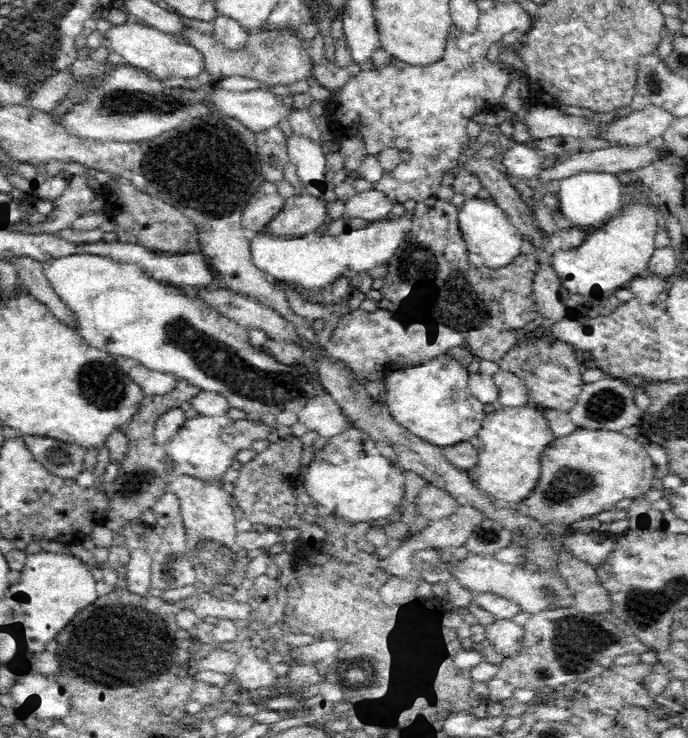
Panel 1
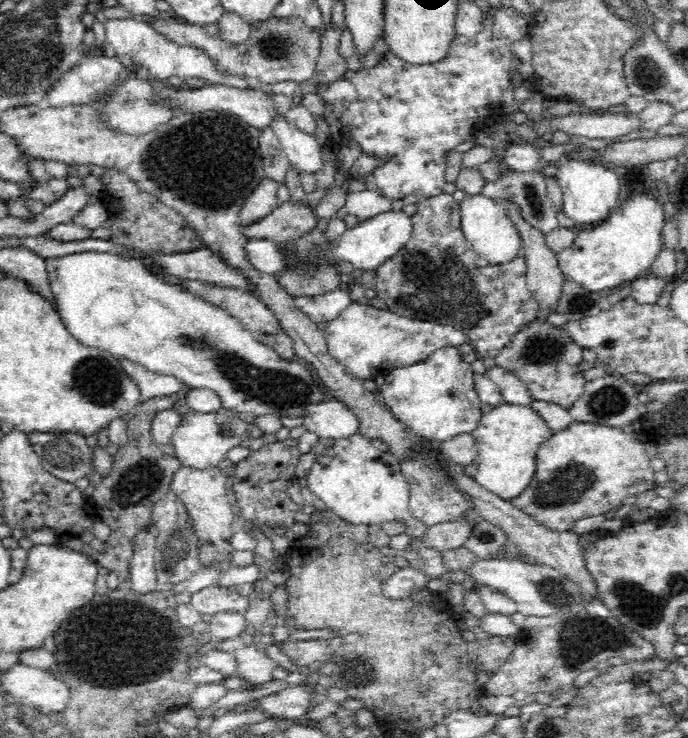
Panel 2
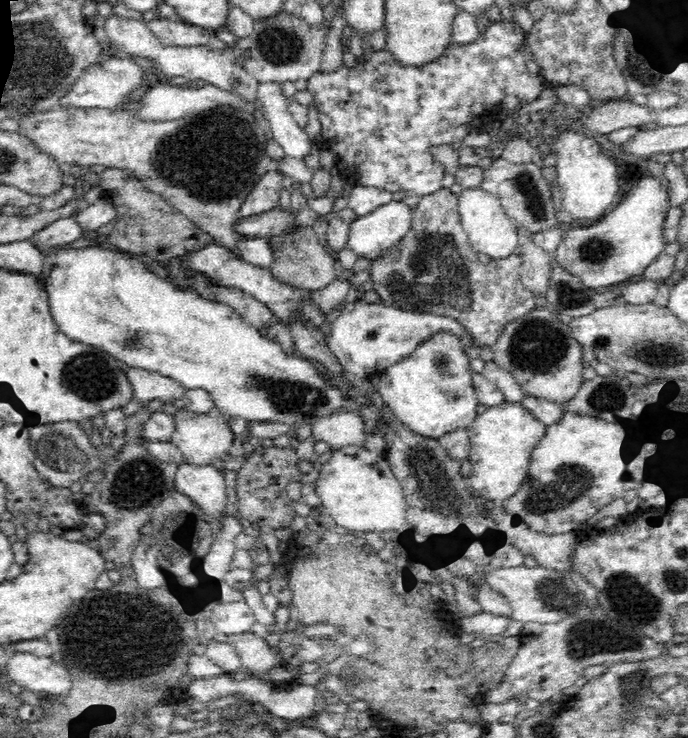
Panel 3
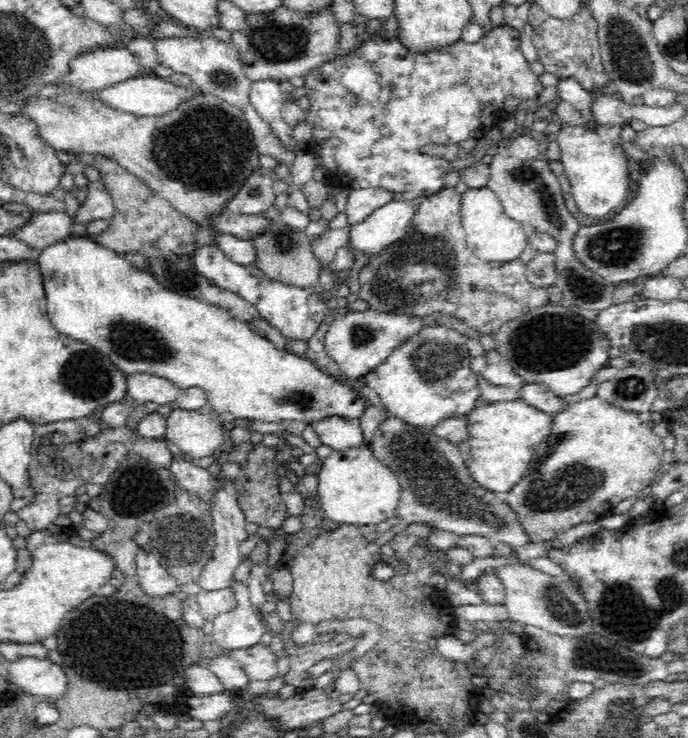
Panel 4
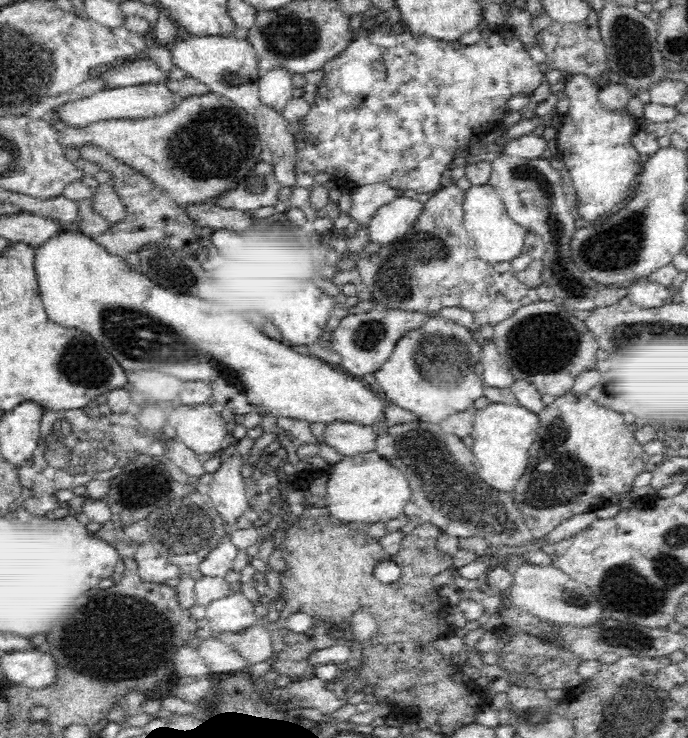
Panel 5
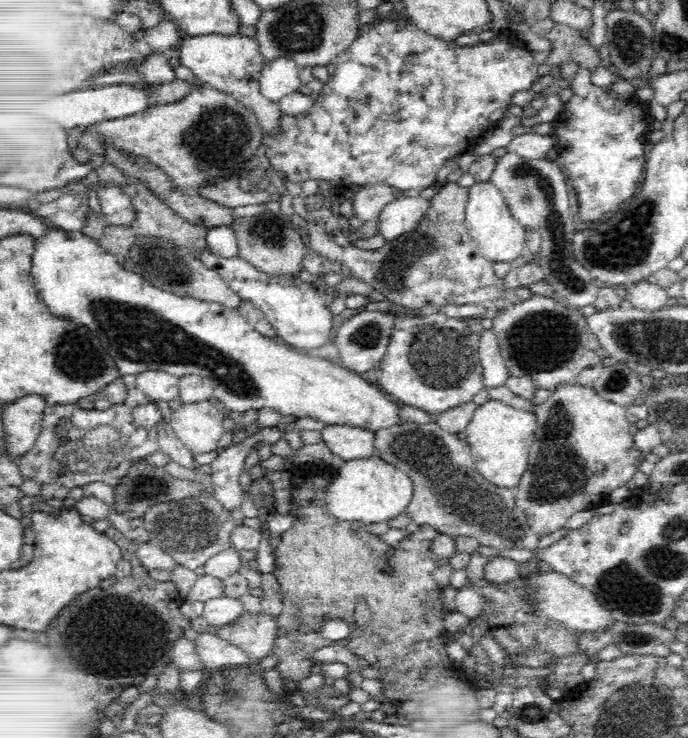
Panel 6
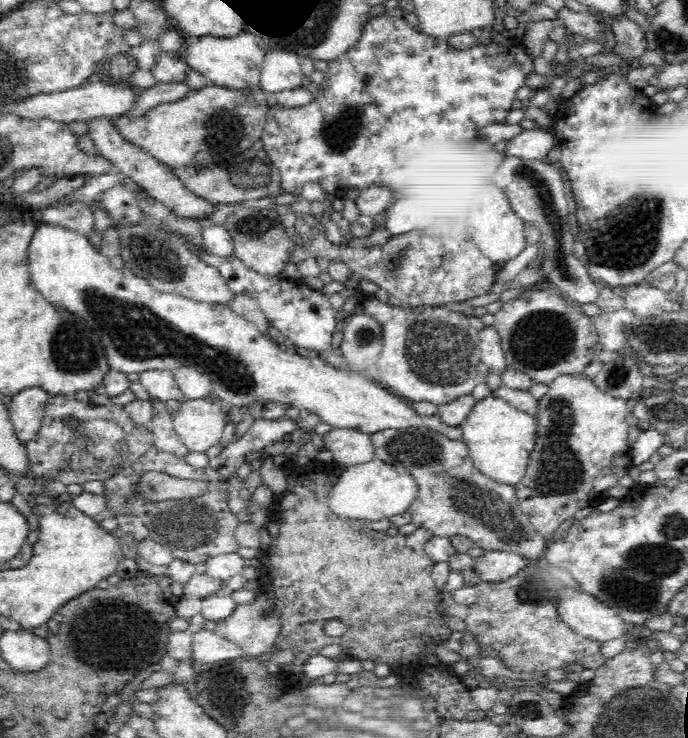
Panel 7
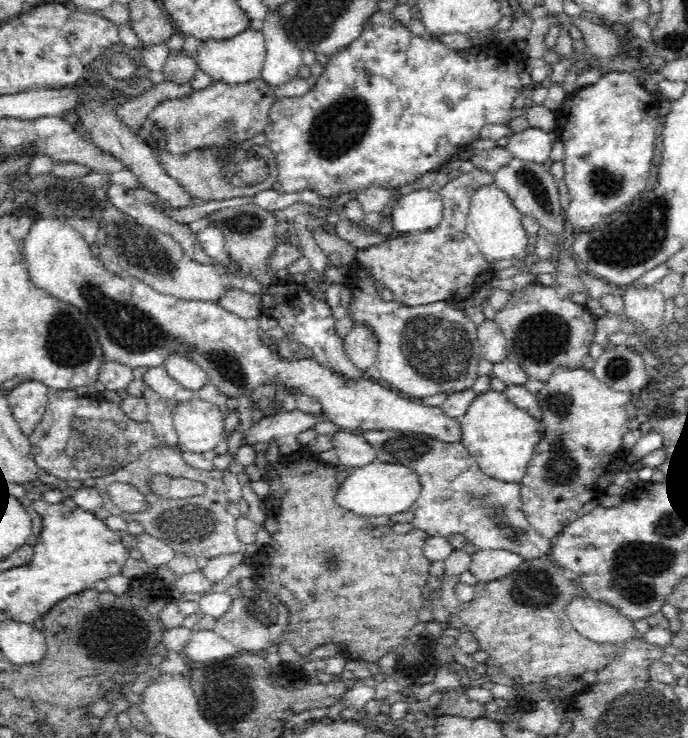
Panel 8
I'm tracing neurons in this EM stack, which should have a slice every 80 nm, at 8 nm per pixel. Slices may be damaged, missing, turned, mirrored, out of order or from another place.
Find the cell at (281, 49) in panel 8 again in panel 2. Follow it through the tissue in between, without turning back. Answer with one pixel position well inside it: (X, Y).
(302, 150)

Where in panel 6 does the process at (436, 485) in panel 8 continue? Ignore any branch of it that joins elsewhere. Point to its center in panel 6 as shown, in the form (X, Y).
(449, 494)

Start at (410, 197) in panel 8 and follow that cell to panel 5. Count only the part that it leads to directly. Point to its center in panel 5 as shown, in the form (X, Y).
(395, 220)

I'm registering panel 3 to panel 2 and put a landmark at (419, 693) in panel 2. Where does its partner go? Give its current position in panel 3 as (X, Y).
(418, 701)

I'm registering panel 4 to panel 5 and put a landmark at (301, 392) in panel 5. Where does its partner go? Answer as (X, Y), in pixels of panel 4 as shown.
(295, 393)

